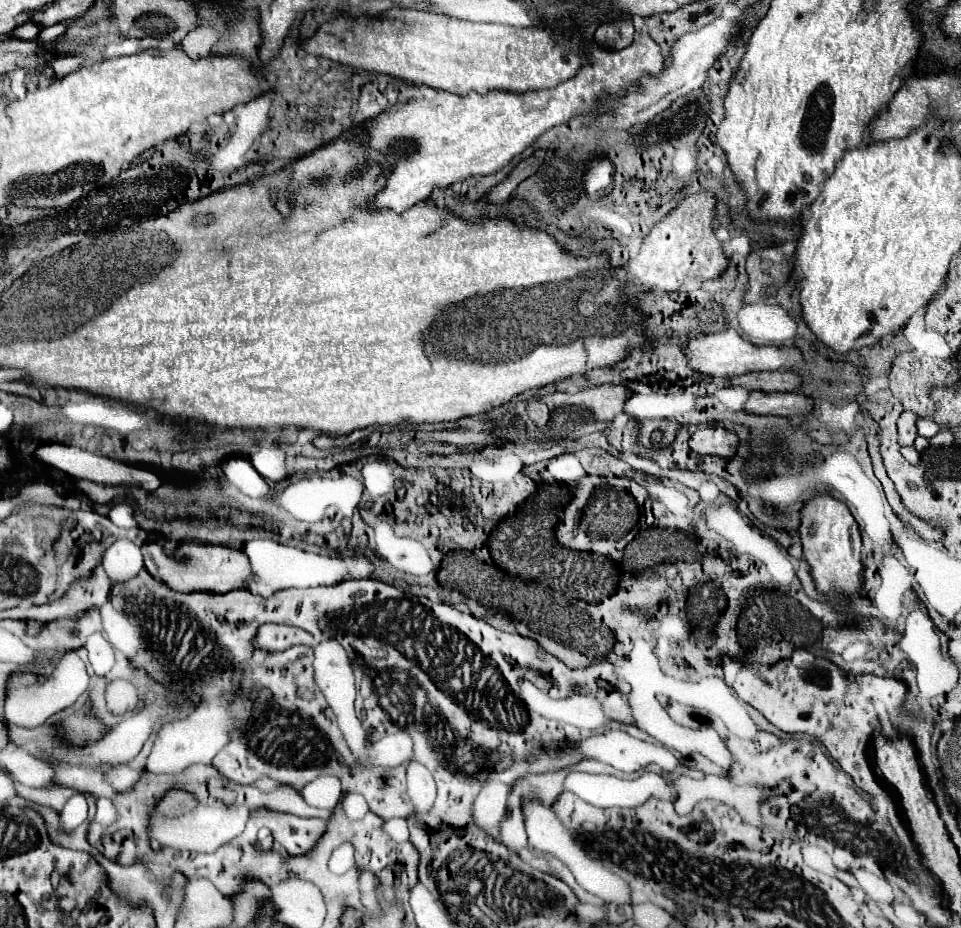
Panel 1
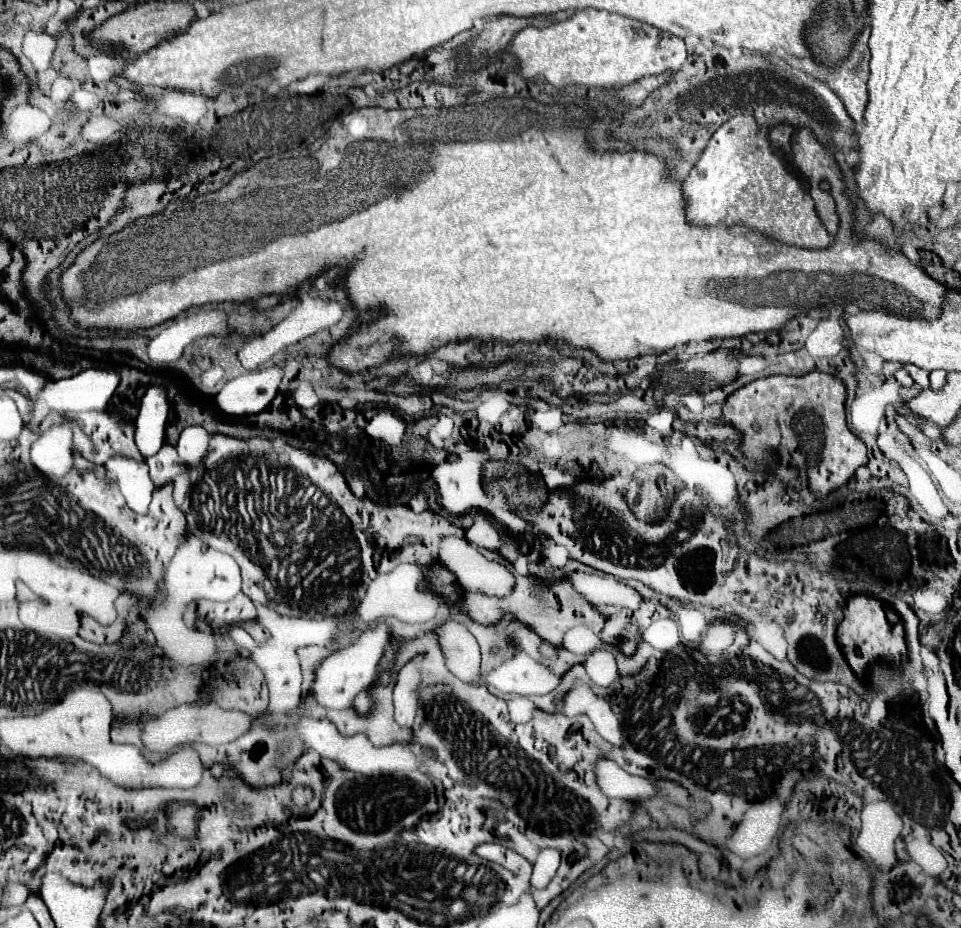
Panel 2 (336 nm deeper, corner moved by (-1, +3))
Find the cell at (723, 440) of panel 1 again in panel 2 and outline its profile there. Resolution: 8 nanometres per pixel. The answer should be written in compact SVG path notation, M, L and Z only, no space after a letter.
M809 372L803 376L769 376L769 378L759 378L737 392L733 392L723 406L723 420L733 424L737 430L743 432L741 440L741 450L745 452L747 458L755 462L755 468L763 470L771 464L771 452L779 454L781 448L787 448L789 452L789 464L795 464L801 460L807 470L807 480L809 488L817 494L829 494L833 488L843 486L849 482L849 478L867 464L867 448L865 444L847 428L845 420L845 384L827 372Z

